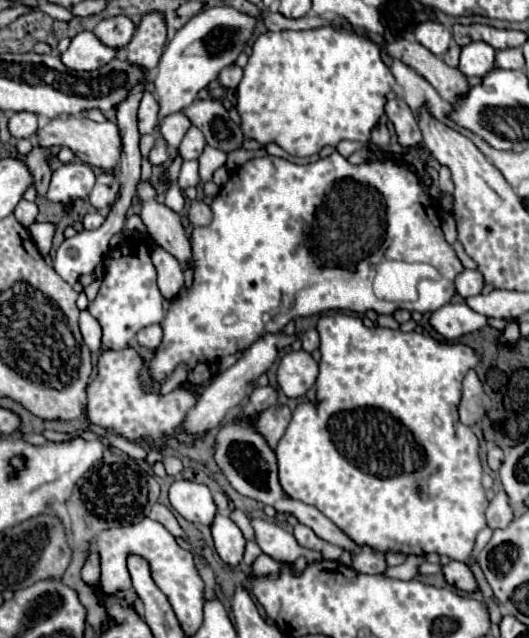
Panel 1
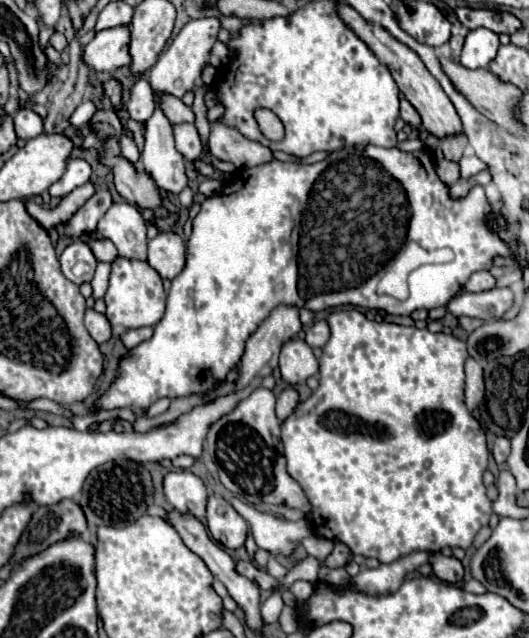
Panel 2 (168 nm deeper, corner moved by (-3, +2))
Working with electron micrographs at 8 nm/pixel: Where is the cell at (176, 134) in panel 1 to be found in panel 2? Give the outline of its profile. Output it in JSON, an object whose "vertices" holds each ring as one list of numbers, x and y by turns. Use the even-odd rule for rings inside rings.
{"vertices":[[154,93,154,101,156,101,156,97,162,97,162,99,160,99,160,107,162,107,164,115,168,117,168,121,170,121,172,125,184,123,184,121,190,121,190,123,194,121,192,109,188,109,178,97,174,97,174,95,170,95,170,93]]}

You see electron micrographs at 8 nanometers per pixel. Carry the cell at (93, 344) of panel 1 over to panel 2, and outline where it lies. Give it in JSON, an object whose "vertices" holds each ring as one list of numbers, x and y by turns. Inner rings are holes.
{"vertices":[[88,309,86,317,84,317,84,325,96,343,104,343,110,339,110,323,102,313]]}

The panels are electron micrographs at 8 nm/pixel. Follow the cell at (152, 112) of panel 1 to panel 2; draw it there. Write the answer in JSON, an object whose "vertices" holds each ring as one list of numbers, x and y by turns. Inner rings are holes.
{"vertices":[[144,77,136,79,134,85,130,87,130,99,126,101,126,111,128,111,130,119,148,121,150,115,154,113,154,109,156,109,156,105,154,105,150,83]]}

